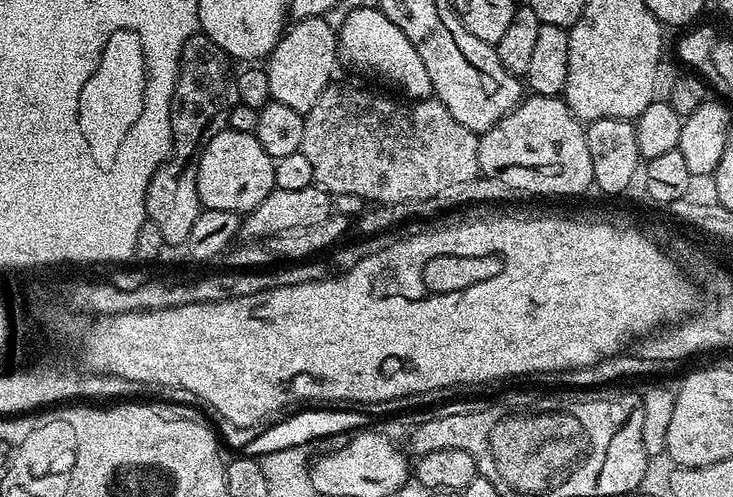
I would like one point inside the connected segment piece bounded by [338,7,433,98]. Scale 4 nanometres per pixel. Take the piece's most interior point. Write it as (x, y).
(367, 38)

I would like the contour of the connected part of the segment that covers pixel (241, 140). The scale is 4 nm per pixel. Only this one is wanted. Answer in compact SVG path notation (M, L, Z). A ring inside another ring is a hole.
M225 130L203 145L196 166L200 203L210 210L230 210L247 214L260 205L276 187L274 161L250 132Z

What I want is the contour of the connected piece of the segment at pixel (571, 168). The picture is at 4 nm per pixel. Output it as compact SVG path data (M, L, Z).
M525 95L511 112L480 136L479 162L483 175L499 178L523 194L580 196L587 188L593 187L594 162L590 162L590 146L586 146L585 125L576 119L568 109L568 103L560 96Z

